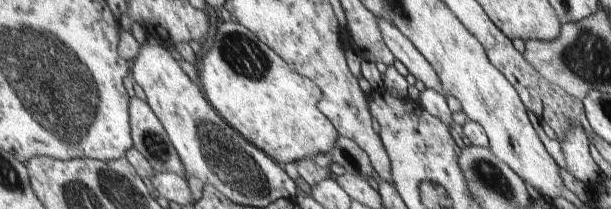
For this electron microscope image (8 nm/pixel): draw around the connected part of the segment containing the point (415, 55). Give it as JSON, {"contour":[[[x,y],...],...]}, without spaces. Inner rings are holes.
{"contour":[[[376,16],[376,20],[385,43],[410,74],[422,81],[427,88],[432,88],[443,95],[439,76],[421,55],[421,52],[411,43],[411,40],[400,32],[399,28],[396,28],[389,19]]]}

